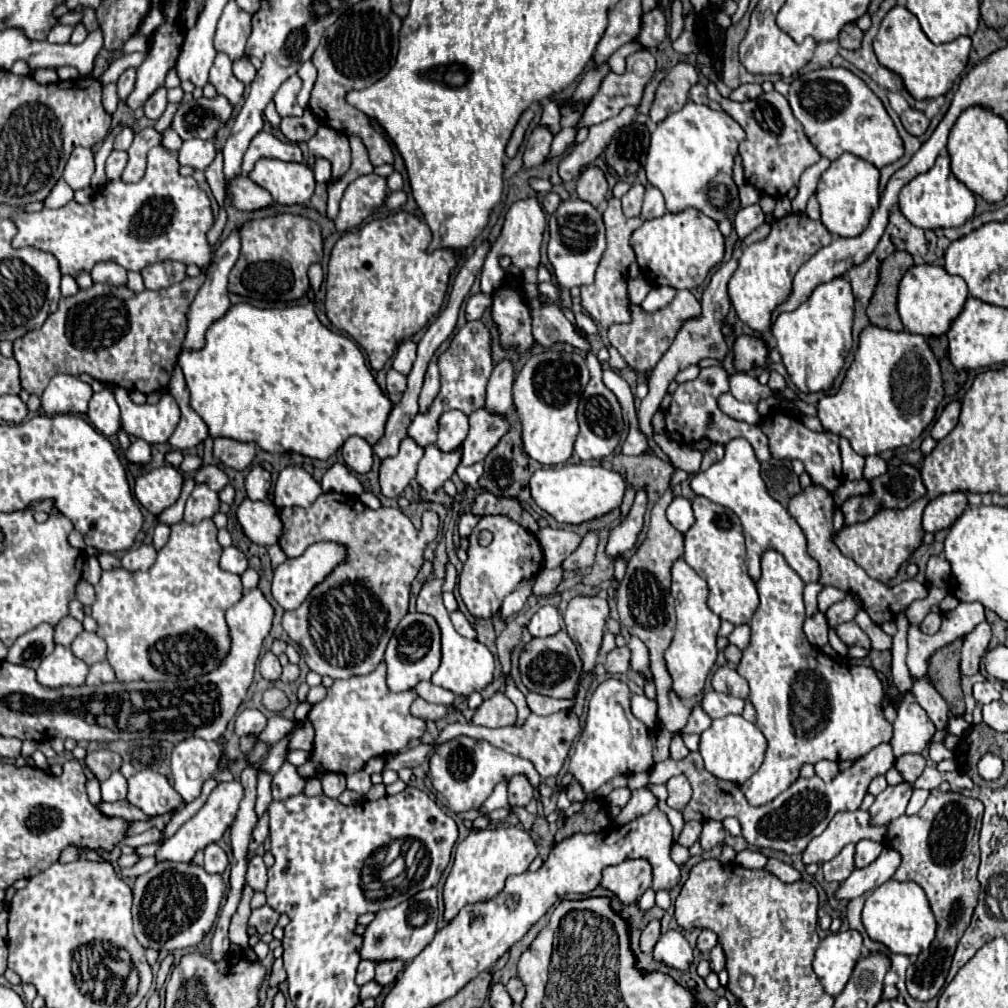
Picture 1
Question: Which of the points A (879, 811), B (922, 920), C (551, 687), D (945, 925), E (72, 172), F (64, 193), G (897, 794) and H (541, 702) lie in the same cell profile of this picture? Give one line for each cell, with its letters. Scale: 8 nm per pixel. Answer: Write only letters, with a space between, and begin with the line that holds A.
A G
B
C
D
E
F
H

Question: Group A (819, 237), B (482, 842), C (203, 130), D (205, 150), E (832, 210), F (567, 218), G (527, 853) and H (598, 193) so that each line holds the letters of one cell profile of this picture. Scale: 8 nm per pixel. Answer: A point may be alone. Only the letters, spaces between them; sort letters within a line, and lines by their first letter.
A
B G
C
D
E
F
H

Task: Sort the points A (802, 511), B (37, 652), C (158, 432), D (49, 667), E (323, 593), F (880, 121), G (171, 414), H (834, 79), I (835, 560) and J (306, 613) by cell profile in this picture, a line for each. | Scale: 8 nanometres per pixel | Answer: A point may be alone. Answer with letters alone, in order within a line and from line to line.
A I
B
C G
D
E J
F H

